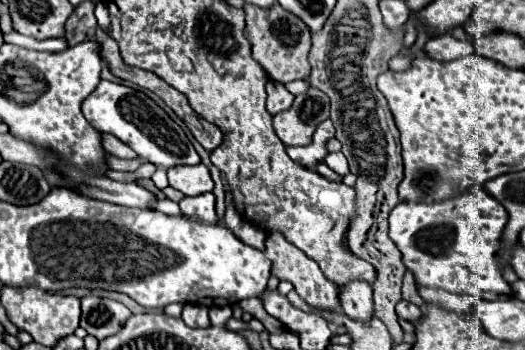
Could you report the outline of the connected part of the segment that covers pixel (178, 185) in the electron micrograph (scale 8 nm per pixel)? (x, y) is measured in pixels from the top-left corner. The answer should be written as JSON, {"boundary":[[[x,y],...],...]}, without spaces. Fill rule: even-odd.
{"boundary":[[[192,165],[192,167],[172,167],[168,171],[168,179],[170,185],[178,191],[182,191],[184,195],[196,197],[202,193],[208,193],[214,189],[214,181],[210,177],[210,171],[206,165]]]}

